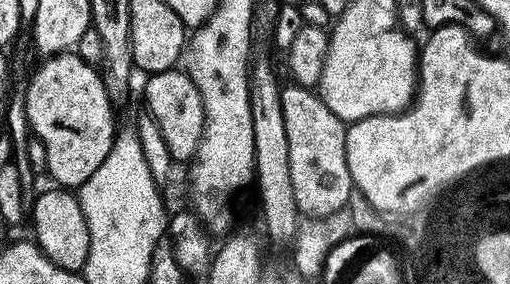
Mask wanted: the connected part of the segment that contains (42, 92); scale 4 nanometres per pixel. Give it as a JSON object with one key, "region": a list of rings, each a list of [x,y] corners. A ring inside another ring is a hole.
{"region":[[[77,52],[56,53],[42,64],[27,85],[27,121],[31,124],[30,132],[45,143],[46,172],[51,173],[55,180],[52,182],[75,191],[105,163],[115,141],[113,102],[107,93],[104,74]]]}

